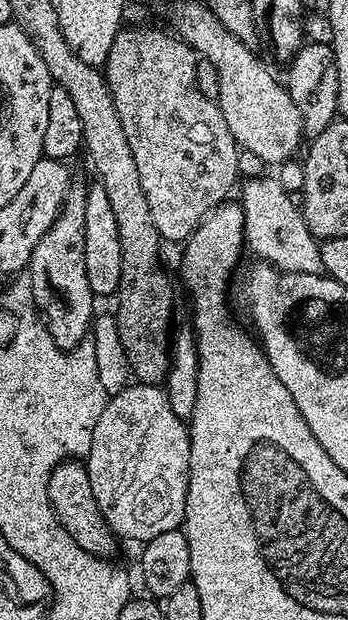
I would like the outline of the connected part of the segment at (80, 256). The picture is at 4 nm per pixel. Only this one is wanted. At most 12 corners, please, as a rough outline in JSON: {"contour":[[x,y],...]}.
{"contour":[[73,183],[26,267],[61,350],[89,335],[85,185]]}

